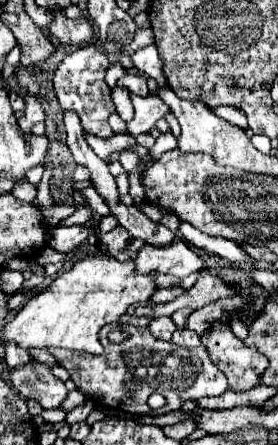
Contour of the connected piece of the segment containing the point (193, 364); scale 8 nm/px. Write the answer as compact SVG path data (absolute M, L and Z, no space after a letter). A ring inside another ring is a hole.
M129 329L129 339L123 343L111 343L107 337L101 339L103 353L91 355L83 351L67 349L49 349L61 367L71 375L71 381L85 393L87 399L97 405L105 405L125 413L151 413L147 399L151 393L161 393L167 399L167 405L161 413L181 409L187 399L201 399L211 395L221 395L227 391L227 377L219 367L209 359L203 345L195 349L177 347L169 341L155 339L149 329Z

